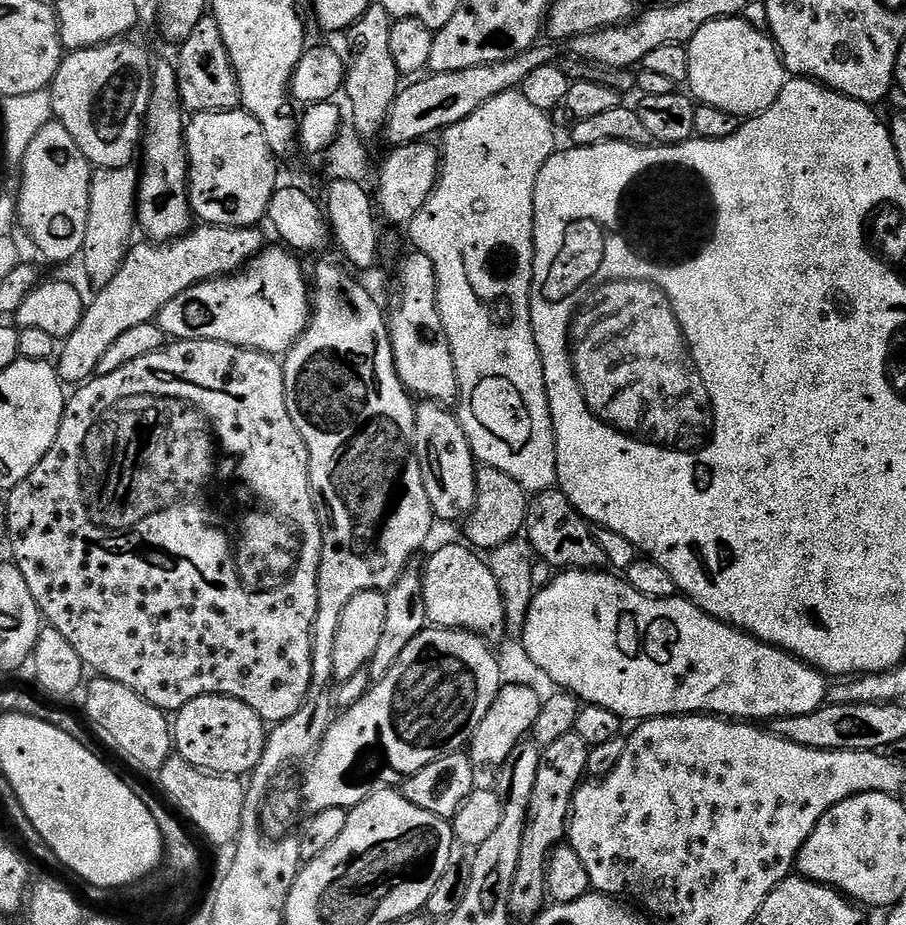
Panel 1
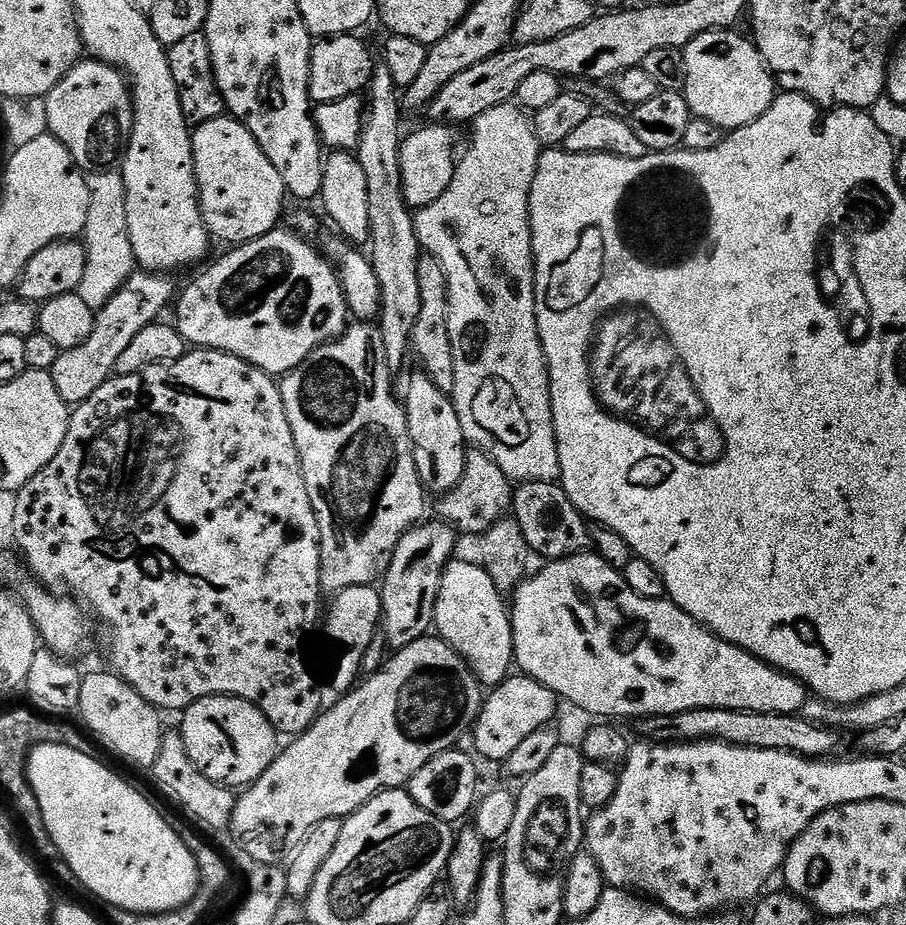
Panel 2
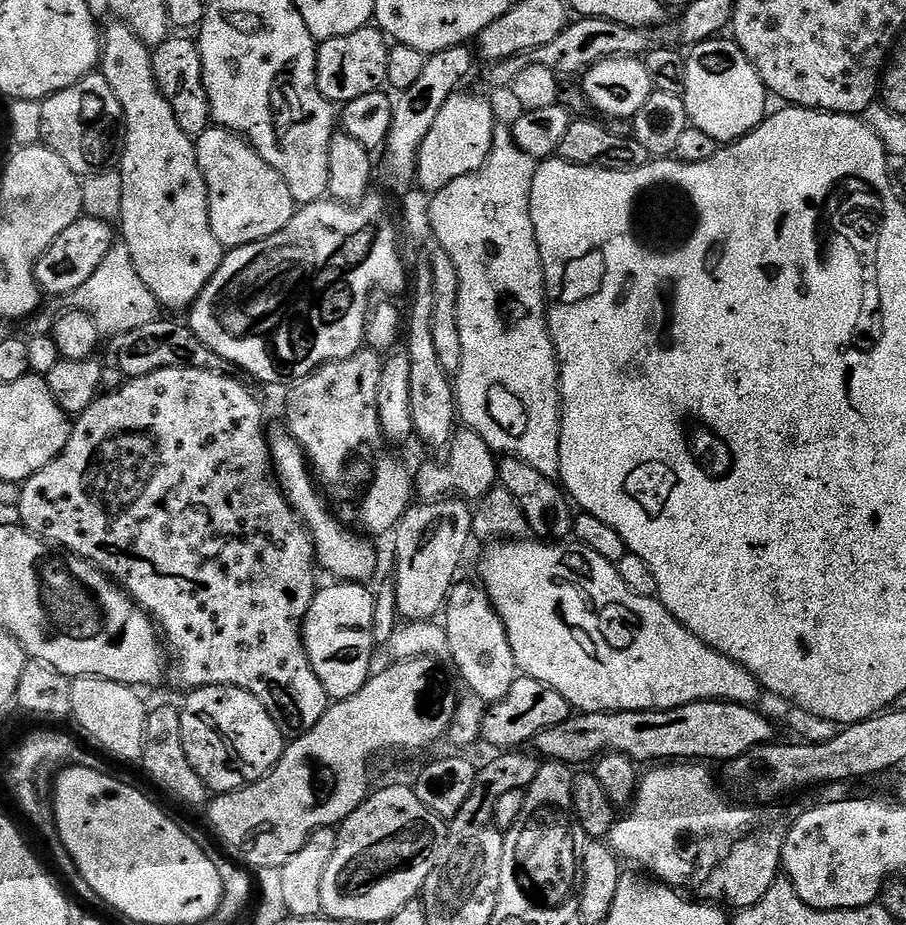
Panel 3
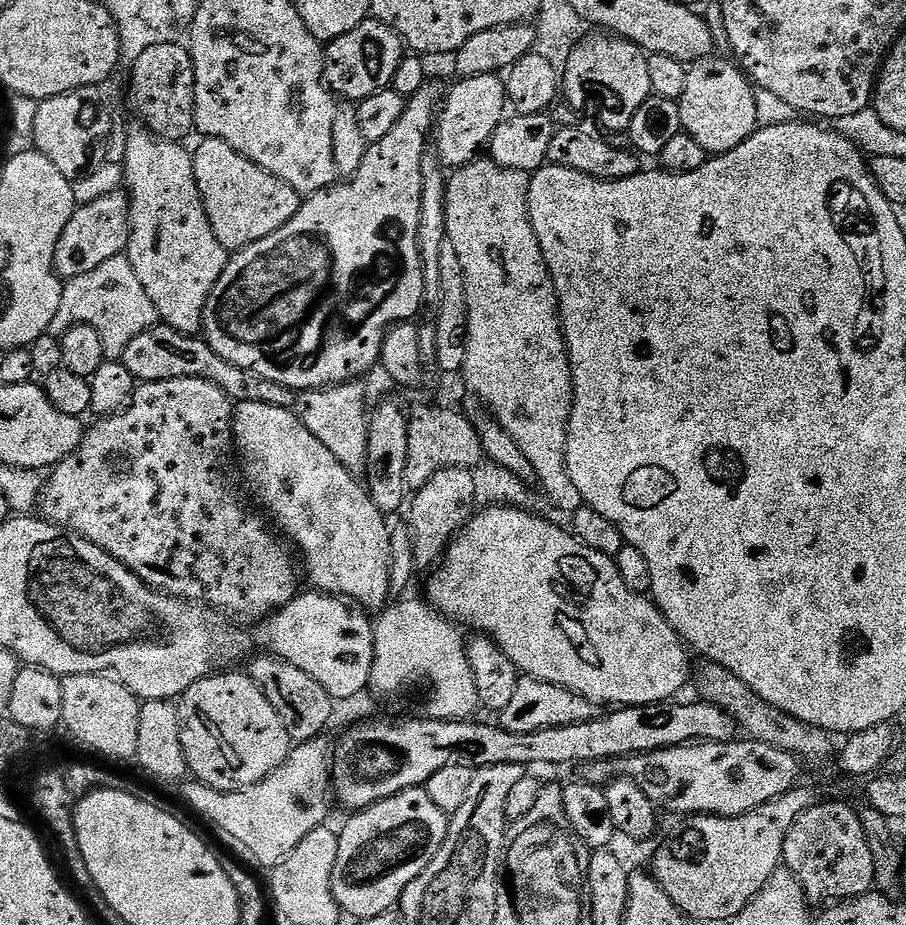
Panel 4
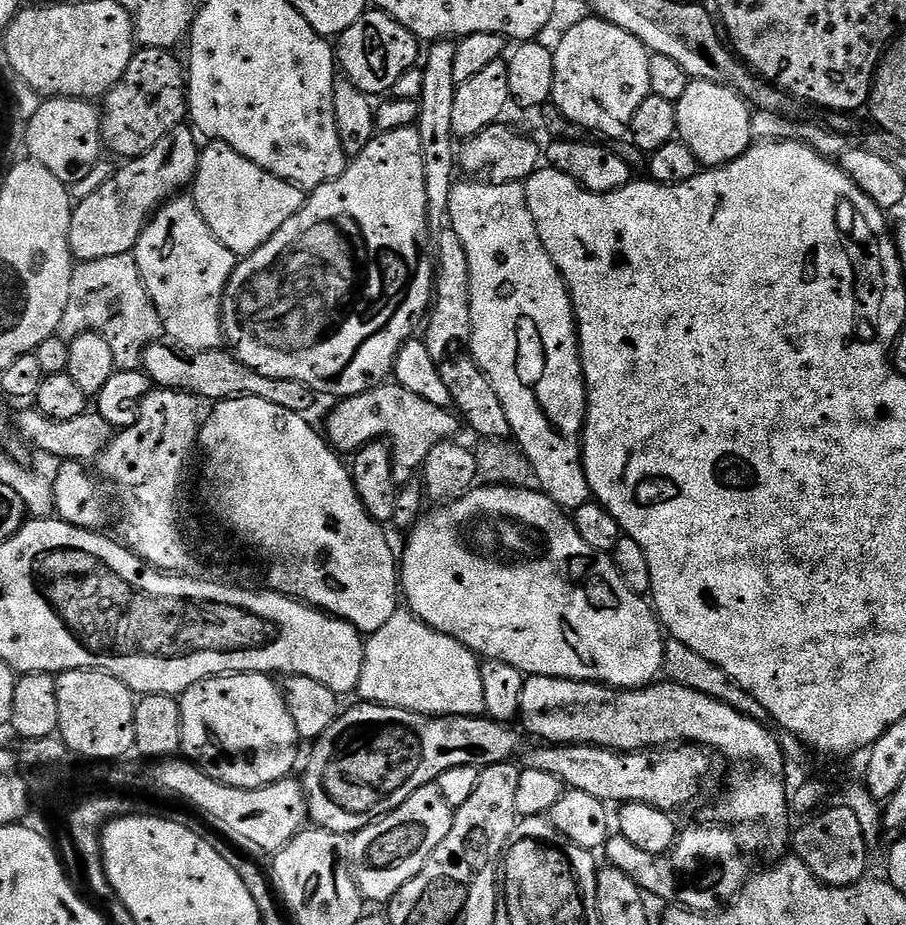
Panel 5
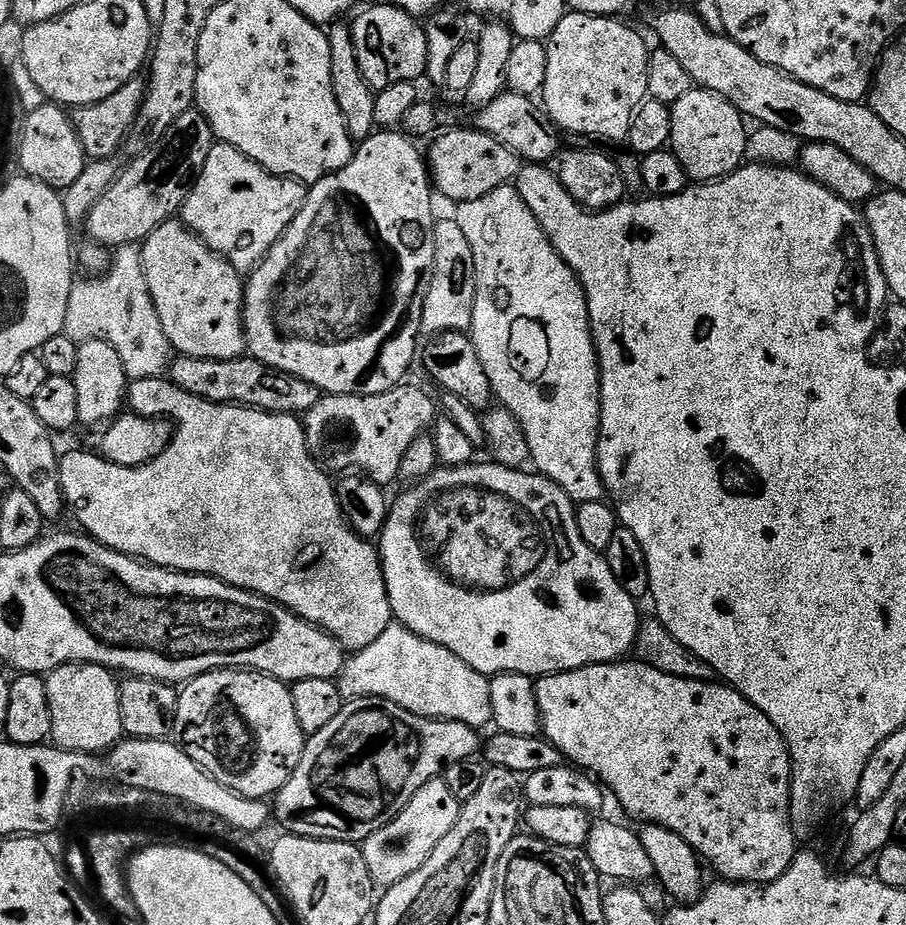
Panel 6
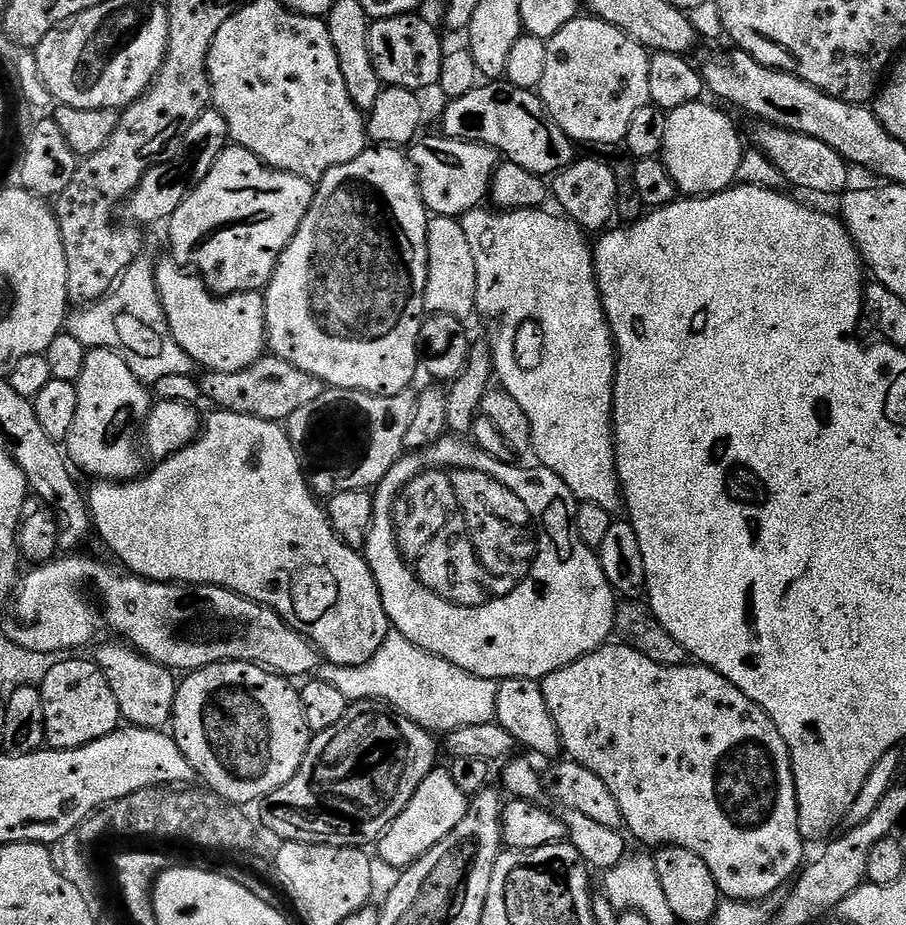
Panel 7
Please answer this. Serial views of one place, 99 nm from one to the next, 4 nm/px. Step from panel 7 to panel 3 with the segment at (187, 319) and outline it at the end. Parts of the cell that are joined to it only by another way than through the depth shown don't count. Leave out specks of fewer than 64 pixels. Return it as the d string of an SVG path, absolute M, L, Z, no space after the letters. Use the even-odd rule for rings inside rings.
M113 23L102 32L98 72L106 78L106 82L110 82L110 90L114 90L114 98L118 98L118 106L122 106L124 115L124 147L118 157L118 171L122 178L118 232L124 235L121 236L122 242L130 250L130 258L134 258L138 278L146 282L157 305L161 309L188 310L224 261L226 249L220 245L218 238L214 238L214 230L210 226L208 191L198 166L193 137L178 126L178 118L154 78L150 48L127 24Z

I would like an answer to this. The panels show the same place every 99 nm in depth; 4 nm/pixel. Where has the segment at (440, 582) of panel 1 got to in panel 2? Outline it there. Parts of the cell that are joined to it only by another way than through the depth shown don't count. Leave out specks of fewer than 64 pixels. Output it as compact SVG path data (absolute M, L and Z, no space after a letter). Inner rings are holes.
M453 559L444 568L442 586L438 590L436 603L435 631L439 639L445 640L463 660L468 663L468 669L476 675L477 680L484 686L495 686L507 680L514 668L514 638L512 637L512 617L509 605L506 603L505 593L494 586L494 578L486 574L486 570L479 564L467 559Z

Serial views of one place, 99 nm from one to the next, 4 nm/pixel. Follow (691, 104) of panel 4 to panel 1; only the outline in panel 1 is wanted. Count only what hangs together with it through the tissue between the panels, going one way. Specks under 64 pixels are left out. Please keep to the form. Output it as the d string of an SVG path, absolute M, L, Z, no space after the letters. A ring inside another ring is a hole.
M733 18L706 22L694 34L686 46L690 58L687 87L700 104L709 104L737 118L751 118L775 102L786 83L786 73L776 45L761 32L744 18Z

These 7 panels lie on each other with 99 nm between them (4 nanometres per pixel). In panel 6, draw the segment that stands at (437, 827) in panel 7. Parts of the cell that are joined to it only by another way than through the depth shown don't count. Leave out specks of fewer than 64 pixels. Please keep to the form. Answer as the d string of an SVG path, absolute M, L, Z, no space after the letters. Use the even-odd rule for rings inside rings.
M443 778L426 782L426 786L422 786L422 790L418 790L410 802L406 802L404 809L389 824L382 826L382 830L374 830L374 834L364 840L362 851L366 858L366 870L370 870L372 875L372 883L391 886L414 874L414 870L418 870L418 866L422 866L426 858L434 854L434 846L438 846L438 842L442 842L442 838L454 830L461 803L461 800L454 798L454 794L450 794Z

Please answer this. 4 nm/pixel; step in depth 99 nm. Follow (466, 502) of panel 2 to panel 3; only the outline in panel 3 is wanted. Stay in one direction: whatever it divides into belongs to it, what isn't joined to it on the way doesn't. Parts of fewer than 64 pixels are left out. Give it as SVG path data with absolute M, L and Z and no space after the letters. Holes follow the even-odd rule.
M460 430L452 437L448 464L424 464L414 476L414 492L421 501L439 502L448 497L478 502L498 484L498 456L478 434Z

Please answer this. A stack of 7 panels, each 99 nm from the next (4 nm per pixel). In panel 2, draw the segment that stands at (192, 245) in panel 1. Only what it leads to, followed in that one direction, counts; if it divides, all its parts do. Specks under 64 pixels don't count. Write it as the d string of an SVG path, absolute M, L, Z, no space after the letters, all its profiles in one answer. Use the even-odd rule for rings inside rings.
M137 270L118 290L118 294L114 294L114 298L110 298L110 302L106 302L106 306L96 312L90 338L86 338L82 346L74 346L74 350L61 352L58 362L54 362L52 367L54 386L62 397L62 402L70 406L86 402L86 398L90 398L90 394L94 394L98 386L112 379L118 358L122 358L126 346L130 346L130 342L134 342L136 335L142 334L146 326L157 323L163 317L160 315L163 314L164 307L173 303L178 288L172 285L172 280L173 277L168 274Z

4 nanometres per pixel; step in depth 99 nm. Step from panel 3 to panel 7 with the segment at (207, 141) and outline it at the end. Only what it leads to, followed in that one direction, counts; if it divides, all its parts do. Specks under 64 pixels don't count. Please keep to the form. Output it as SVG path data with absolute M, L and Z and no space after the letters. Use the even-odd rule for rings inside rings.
M229 146L216 159L214 166L210 166L210 174L206 174L206 178L188 193L182 206L178 206L166 222L168 244L172 247L171 259L198 273L217 296L267 289L280 255L294 238L298 226L302 226L302 218L306 218L315 196L313 181L263 164L250 150Z

